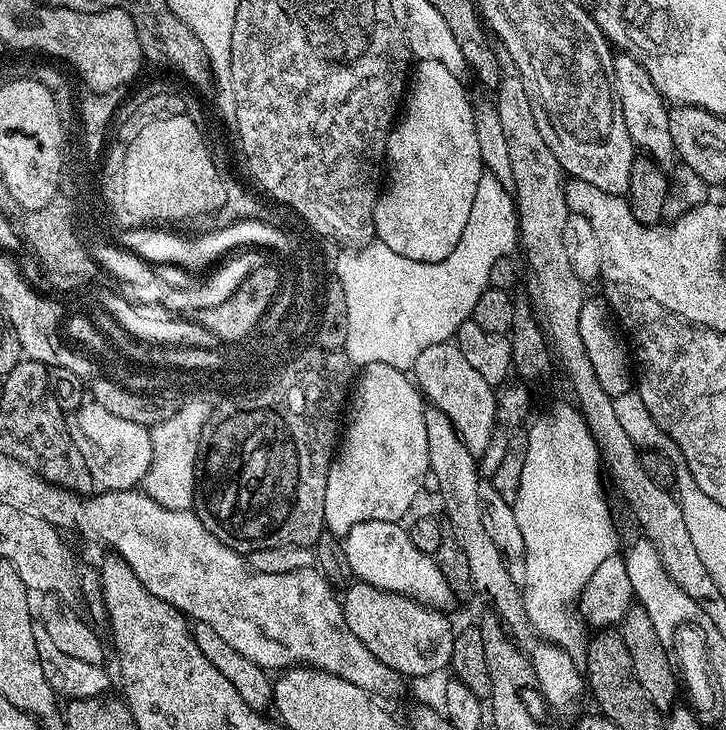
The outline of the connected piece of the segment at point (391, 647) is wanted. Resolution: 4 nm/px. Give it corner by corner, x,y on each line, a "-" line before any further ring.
356,582
348,590
342,596
346,626
354,630
374,658
386,662
386,666
405,678
428,676
451,665
456,632
443,611
428,608
397,592
375,588
373,584

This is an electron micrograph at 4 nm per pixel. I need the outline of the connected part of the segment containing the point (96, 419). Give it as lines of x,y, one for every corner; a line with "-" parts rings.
91,402
81,404
77,412
67,417
67,422
70,438
74,438
74,446
78,446
97,486
110,492
121,492
127,488
135,489
143,481
152,461
152,433
149,429
138,426
138,422
125,422
123,418

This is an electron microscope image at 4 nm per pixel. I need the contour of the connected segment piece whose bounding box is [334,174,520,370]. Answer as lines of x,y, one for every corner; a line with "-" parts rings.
485,174
478,182
478,191
474,193
474,206
470,206
470,219
466,221
466,230
458,238
458,246
442,262
427,264
402,258
394,254
390,246
379,242
369,242
355,250
344,250
336,260
335,279
340,281
346,294
346,318
348,319
346,336
342,341
343,351
353,365
363,366
374,362
386,362
405,370
426,350
426,346
449,343
464,322
472,319
474,306
478,298
488,289
490,269
498,258
515,253
520,239
520,223
516,217
516,202
510,195
505,181
497,176

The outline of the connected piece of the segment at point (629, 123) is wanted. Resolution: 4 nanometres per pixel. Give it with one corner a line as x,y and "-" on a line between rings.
616,54
613,60
611,57
610,79
612,90
616,93
616,102
620,105
620,113
626,122
626,130
630,130
633,146
657,165
664,166
674,156
668,117
670,108
664,95
656,89
650,74
646,74
642,65
627,54

